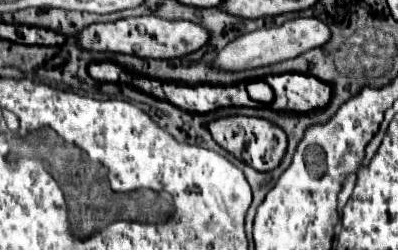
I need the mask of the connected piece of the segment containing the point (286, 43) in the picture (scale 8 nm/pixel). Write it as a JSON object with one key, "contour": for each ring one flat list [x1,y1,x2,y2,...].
{"contour":[[297,17,291,21,285,21,279,27,269,27,269,29,257,29,253,33,241,35,235,41,231,41,223,51,219,51,215,59,215,67,225,69,225,71,243,71,243,69,253,69,253,67,263,67,263,65,273,65,285,59,293,59,309,49,321,47,331,39,329,27,317,19,317,17]]}

